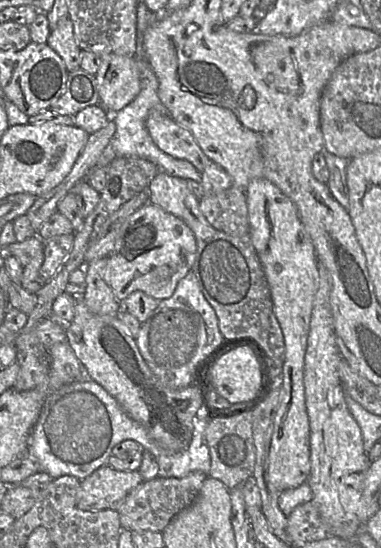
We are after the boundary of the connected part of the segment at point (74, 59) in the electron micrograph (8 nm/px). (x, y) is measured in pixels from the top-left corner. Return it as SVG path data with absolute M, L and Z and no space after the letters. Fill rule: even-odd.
M70 18L58 21L56 27L51 30L46 44L62 58L69 73L80 69L82 50L75 40Z

